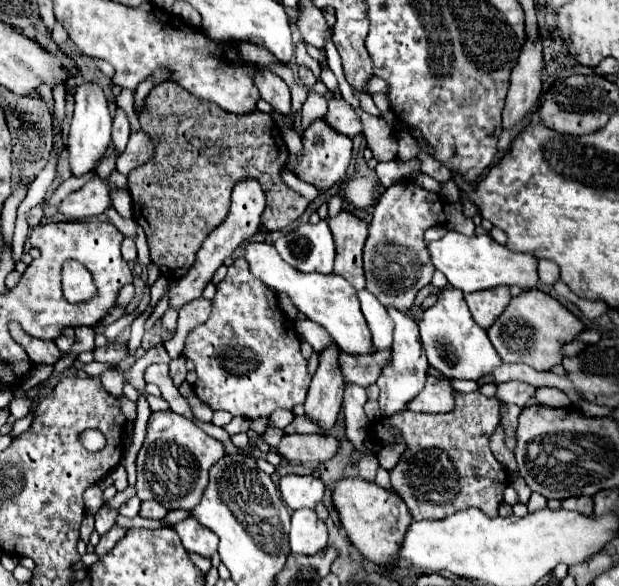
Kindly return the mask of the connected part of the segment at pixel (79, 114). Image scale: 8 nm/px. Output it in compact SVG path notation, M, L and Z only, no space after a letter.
M84 83L84 85L76 87L74 99L76 99L76 109L74 109L74 119L70 125L66 149L68 149L68 161L70 161L72 175L82 177L86 173L92 173L96 167L96 161L106 153L106 149L110 145L112 117L108 111L106 97L96 83Z

